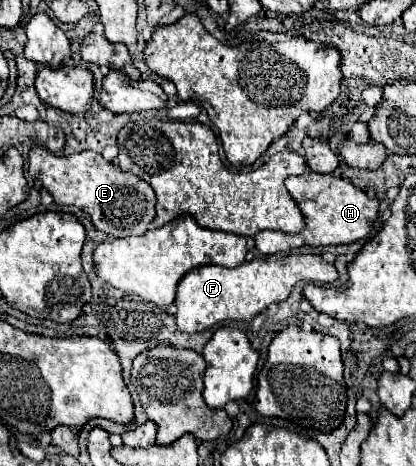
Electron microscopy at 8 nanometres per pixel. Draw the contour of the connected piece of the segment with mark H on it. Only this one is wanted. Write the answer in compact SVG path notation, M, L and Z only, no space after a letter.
M306 171L298 177L288 177L286 179L286 189L290 191L292 199L298 203L300 211L304 213L306 219L306 229L288 235L288 233L274 233L274 231L260 231L254 241L260 253L264 255L274 255L274 253L284 253L288 249L296 249L302 245L348 245L358 239L364 239L370 235L374 221L378 217L378 199L370 199L364 191L360 191L356 185L352 185L344 177L334 177L334 175L320 175Z

